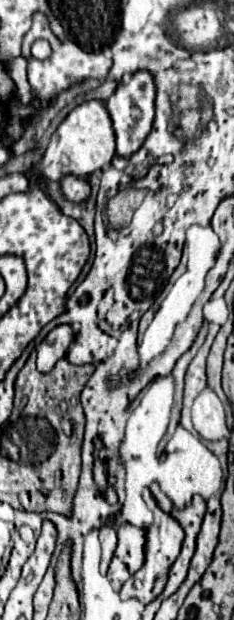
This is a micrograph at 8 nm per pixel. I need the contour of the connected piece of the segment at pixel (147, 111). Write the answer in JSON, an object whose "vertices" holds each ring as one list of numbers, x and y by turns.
{"vertices":[[138,71,136,75,132,75,130,81,120,83,114,95,106,101,106,109,112,119,112,129,116,135,116,153,120,157,130,157,132,153,136,153,142,147,144,139,148,137,148,131,152,129,152,119,154,119,152,75,148,75,148,71]]}

